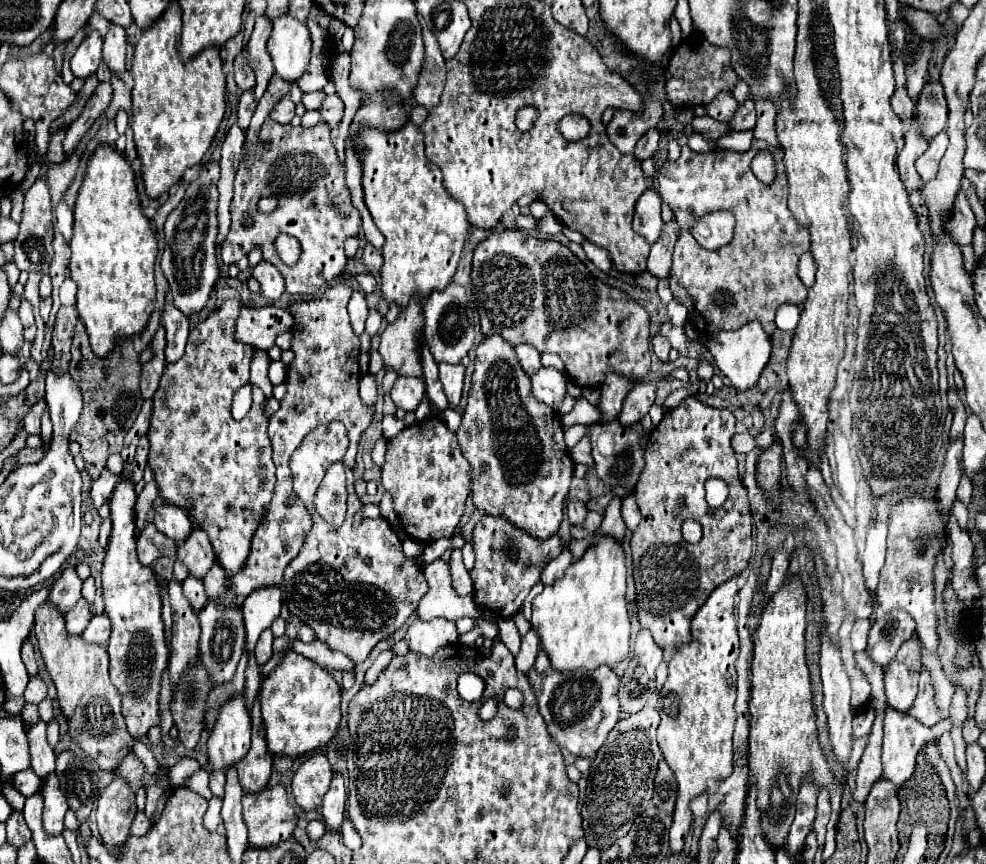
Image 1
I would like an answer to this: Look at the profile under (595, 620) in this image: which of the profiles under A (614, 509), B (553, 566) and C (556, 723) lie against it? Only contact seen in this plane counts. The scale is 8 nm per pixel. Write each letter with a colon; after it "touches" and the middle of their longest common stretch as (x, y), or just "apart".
A: touches (610, 535)
B: touches (561, 576)
C: touches (573, 669)

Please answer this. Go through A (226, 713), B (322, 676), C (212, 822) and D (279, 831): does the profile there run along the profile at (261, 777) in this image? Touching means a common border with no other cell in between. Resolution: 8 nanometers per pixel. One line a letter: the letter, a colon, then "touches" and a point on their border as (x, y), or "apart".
A: touches (250, 738)
B: touches (264, 726)
C: apart
D: touches (257, 790)

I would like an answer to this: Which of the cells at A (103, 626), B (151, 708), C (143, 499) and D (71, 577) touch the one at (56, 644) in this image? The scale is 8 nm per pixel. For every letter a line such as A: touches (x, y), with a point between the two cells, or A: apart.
A: touches (92, 642)
B: touches (120, 694)
C: apart
D: touches (56, 606)

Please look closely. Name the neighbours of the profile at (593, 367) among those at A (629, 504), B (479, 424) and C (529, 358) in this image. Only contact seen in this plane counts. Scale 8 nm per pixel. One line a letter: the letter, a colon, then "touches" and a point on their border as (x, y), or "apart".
A: apart
B: touches (502, 337)
C: touches (531, 345)

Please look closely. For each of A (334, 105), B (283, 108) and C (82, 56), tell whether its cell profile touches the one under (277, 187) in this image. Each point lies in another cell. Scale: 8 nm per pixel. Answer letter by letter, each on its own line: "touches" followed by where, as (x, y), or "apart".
A: touches (326, 123)
B: touches (278, 122)
C: apart

